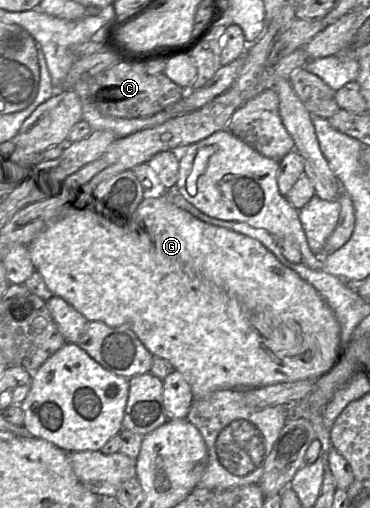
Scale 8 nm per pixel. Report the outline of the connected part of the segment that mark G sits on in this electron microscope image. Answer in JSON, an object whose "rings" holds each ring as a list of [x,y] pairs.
{"rings":[[[150,195],[138,211],[127,219],[111,217],[92,205],[76,207],[58,217],[35,239],[26,245],[35,272],[39,273],[53,296],[62,298],[87,321],[97,321],[109,327],[127,326],[144,347],[155,357],[167,360],[173,370],[181,373],[189,384],[193,400],[225,389],[244,389],[278,383],[316,379],[337,350],[341,326],[326,301],[313,285],[291,268],[283,265],[261,242],[224,227],[199,220],[189,212],[170,203],[164,195]]]}

